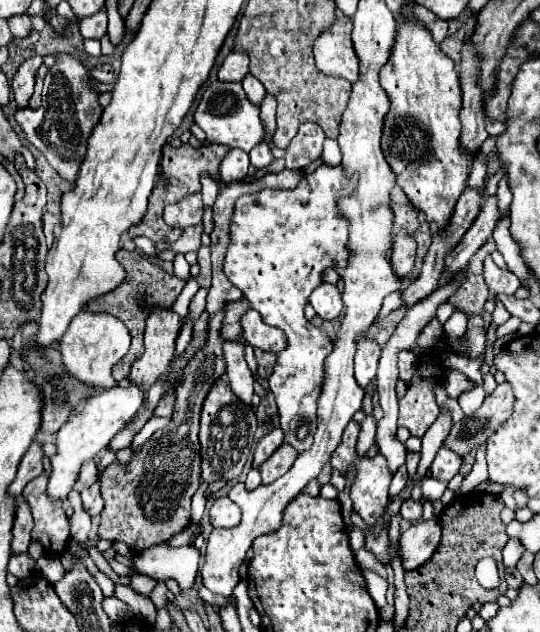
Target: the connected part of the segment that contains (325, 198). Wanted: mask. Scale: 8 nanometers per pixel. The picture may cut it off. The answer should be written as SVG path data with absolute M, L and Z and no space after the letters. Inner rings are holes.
M320 166L312 174L306 174L300 184L294 190L270 190L264 188L256 194L248 194L238 198L236 210L232 216L232 240L226 252L226 276L228 280L242 290L242 294L248 298L250 306L260 312L264 322L270 322L272 326L278 326L284 330L288 338L286 350L278 354L276 366L272 376L268 378L270 392L276 398L278 414L280 414L280 426L284 430L284 442L294 446L298 454L308 450L312 446L312 436L316 432L316 400L320 396L320 384L324 374L324 358L332 350L332 340L318 328L314 328L304 318L304 306L308 302L308 296L316 286L322 284L320 276L328 266L334 266L334 260L342 266L346 264L346 240L348 240L348 228L342 218L338 218L336 200L350 192L354 188L356 180L346 180L342 174L342 166ZM300 426L308 426L308 434L304 438L298 438Z

